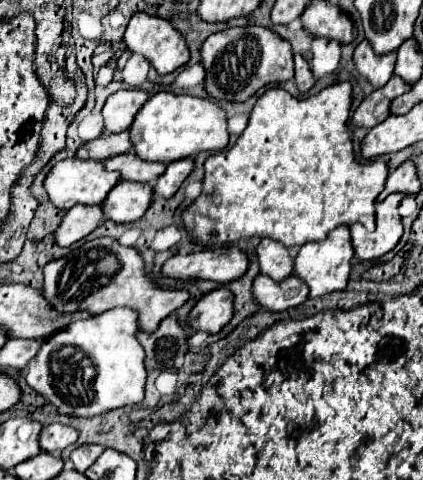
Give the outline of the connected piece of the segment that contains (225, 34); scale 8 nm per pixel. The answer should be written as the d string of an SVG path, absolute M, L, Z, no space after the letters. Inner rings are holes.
M245 25L227 27L213 33L201 45L201 65L205 67L205 91L215 101L247 101L261 87L293 79L293 53L289 41L281 39L267 27ZM241 39L241 59L237 45Z

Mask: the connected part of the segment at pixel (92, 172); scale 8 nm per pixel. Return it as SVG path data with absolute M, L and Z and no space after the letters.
M65 159L65 161L59 161L57 165L51 167L51 171L47 173L45 181L43 181L43 187L47 191L47 197L51 199L51 203L57 207L57 209L71 209L73 205L77 203L85 203L85 205L99 205L107 193L113 189L113 185L117 185L119 177L117 173L109 173L105 171L103 163L99 161L77 161L77 159Z

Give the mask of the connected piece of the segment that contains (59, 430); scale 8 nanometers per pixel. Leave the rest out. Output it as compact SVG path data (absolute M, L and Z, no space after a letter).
M61 423L47 425L41 431L41 451L61 453L65 447L73 445L77 437L79 437L79 431L69 425L61 425Z

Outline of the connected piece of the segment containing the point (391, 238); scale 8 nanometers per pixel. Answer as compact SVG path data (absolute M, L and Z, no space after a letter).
M393 193L385 201L375 203L375 217L377 217L375 231L369 233L359 223L353 223L349 227L351 229L353 251L361 261L377 259L377 257L385 255L387 251L391 251L397 245L397 241L403 233L403 225L401 225L397 205L403 197L405 197L403 193Z

